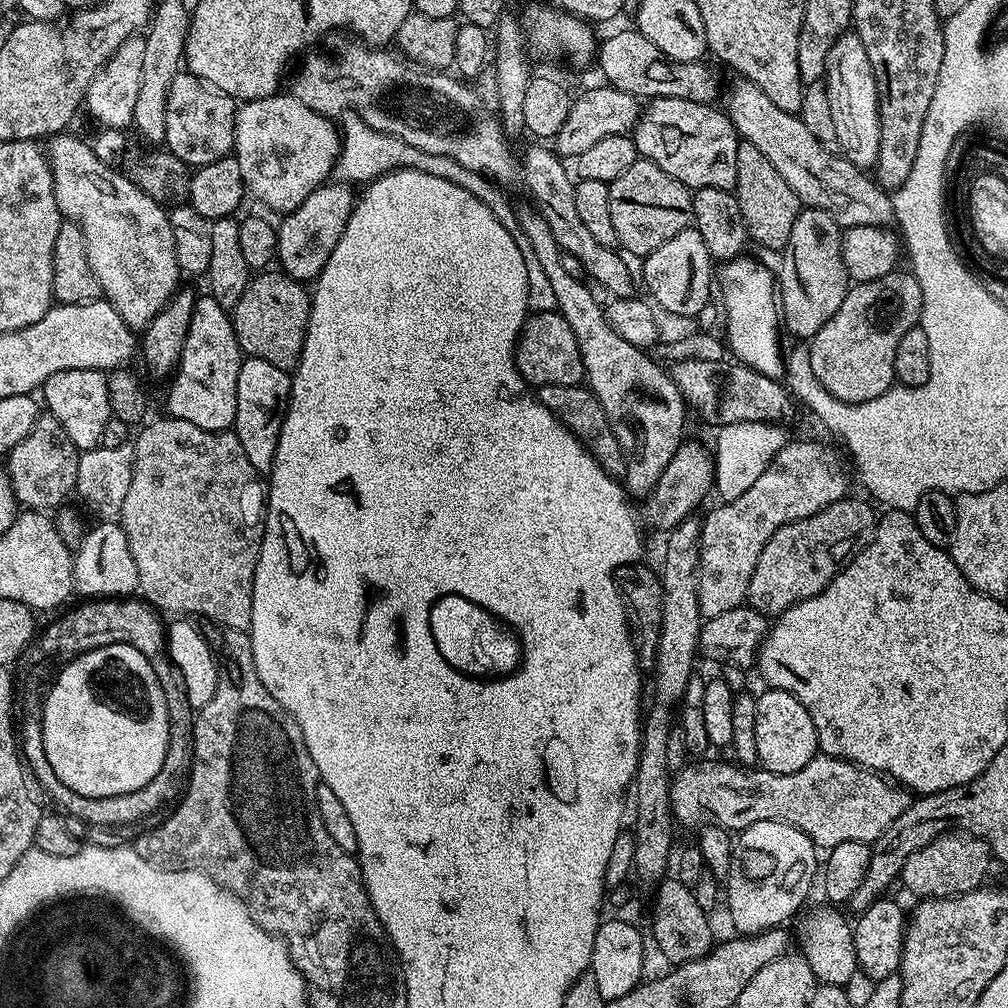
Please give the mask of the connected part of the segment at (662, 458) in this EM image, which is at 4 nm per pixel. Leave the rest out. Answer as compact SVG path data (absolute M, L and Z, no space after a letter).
M529 210L522 213L520 228L524 231L523 239L531 246L554 290L557 299L555 311L570 322L570 330L574 330L574 338L578 338L587 387L598 398L602 410L606 410L606 418L622 446L626 458L622 483L633 497L644 496L647 492L649 495L685 439L684 395L666 368L655 364L645 349L626 342L626 338L610 326L604 304L596 301L595 294L584 285L585 281L565 271L562 267L563 252L539 212Z

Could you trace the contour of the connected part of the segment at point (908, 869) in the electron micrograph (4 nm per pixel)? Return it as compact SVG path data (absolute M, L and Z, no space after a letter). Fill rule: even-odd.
M945 834L922 846L922 850L914 850L914 854L906 858L899 879L904 880L916 898L960 896L985 883L984 875L991 864L994 864L992 849L983 838L971 834Z

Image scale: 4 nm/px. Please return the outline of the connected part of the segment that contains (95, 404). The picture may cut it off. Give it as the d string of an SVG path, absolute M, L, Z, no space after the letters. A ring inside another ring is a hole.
M71 368L58 374L50 374L50 378L46 378L42 386L43 392L43 407L51 416L58 418L58 422L62 422L62 430L70 434L70 442L74 442L76 448L87 450L99 445L102 430L112 416L108 377L101 369Z

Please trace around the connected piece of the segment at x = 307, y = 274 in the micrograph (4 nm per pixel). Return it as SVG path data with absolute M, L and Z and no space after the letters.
M325 182L315 188L306 198L306 202L302 202L302 206L287 213L281 219L284 221L279 221L276 230L276 260L284 275L289 276L291 280L315 281L326 266L334 246L338 246L346 230L346 222L350 222L352 207L358 199L357 193L352 193L347 183L332 183Z

